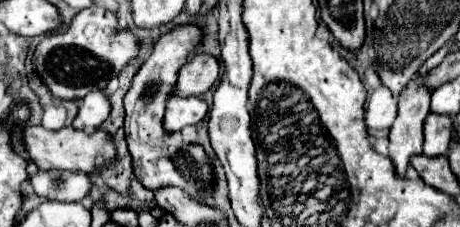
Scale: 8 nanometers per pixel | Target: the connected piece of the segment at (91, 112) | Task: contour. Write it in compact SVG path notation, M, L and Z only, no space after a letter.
M94 91L86 95L80 101L80 111L76 119L72 121L72 127L76 129L88 129L88 127L100 127L104 119L110 115L110 103L102 91Z

